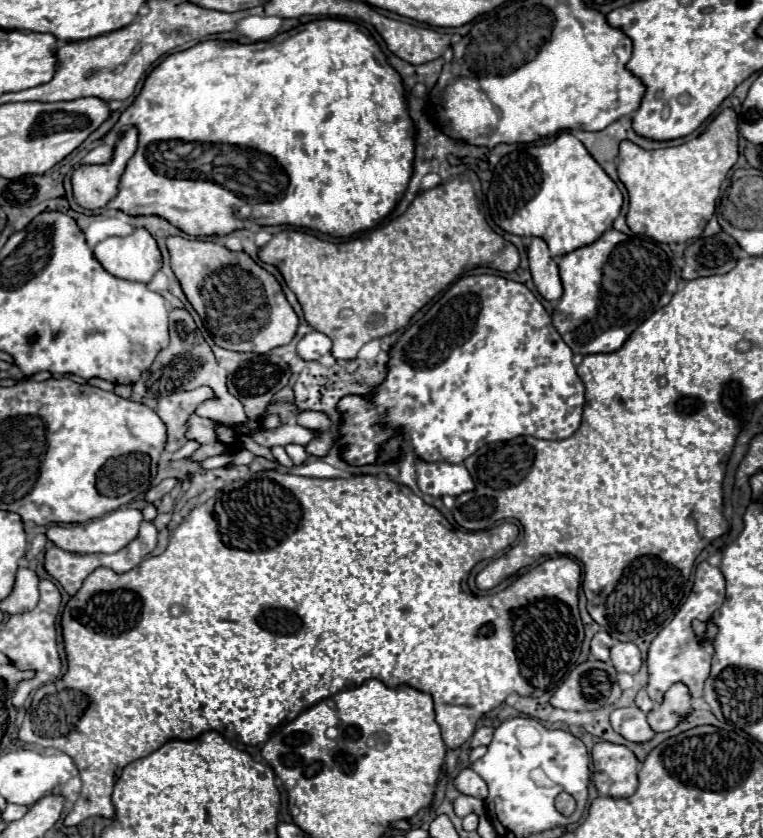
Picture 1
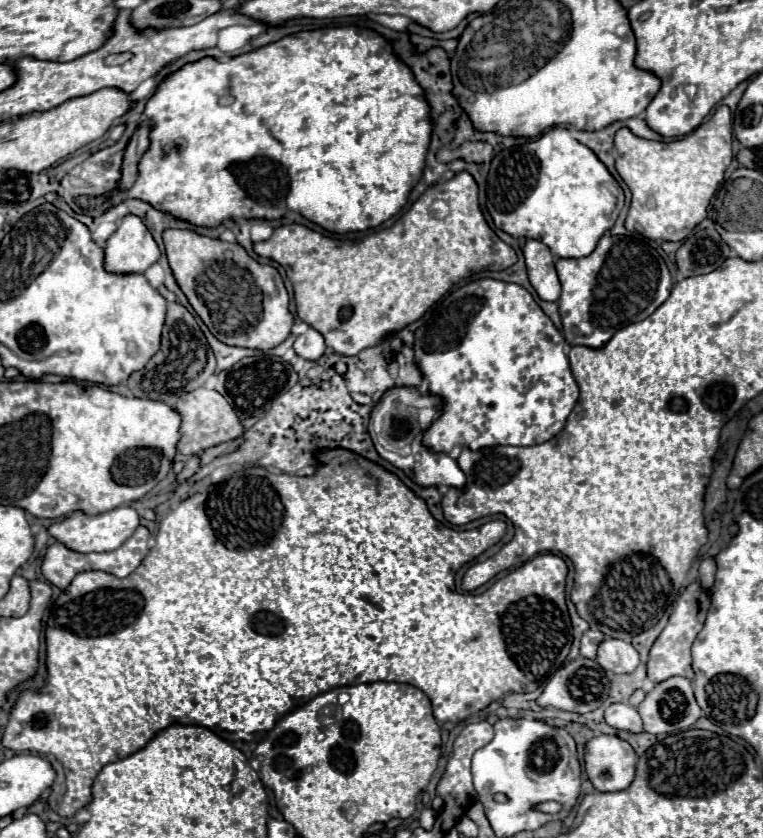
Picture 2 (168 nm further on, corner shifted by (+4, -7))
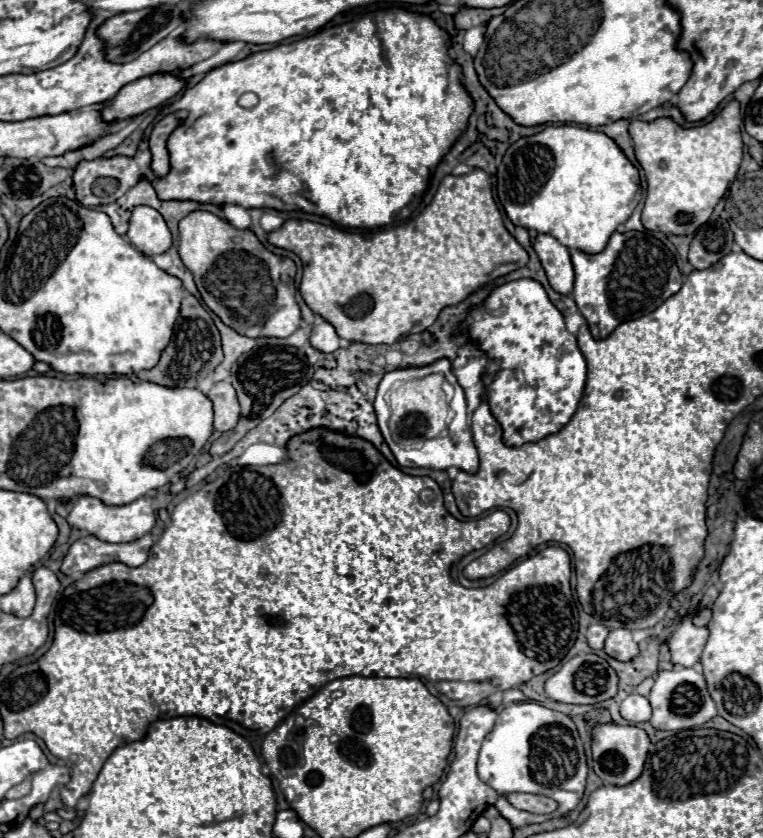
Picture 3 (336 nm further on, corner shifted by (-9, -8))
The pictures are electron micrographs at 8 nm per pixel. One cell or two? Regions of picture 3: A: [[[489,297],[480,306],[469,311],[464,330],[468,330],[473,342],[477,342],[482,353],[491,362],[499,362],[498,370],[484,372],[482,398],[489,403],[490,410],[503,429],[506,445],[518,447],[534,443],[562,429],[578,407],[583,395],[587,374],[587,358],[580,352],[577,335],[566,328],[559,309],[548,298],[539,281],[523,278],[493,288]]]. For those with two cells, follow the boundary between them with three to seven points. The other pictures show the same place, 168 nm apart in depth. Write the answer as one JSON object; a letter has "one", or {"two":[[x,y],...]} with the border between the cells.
{"A":"one"}

